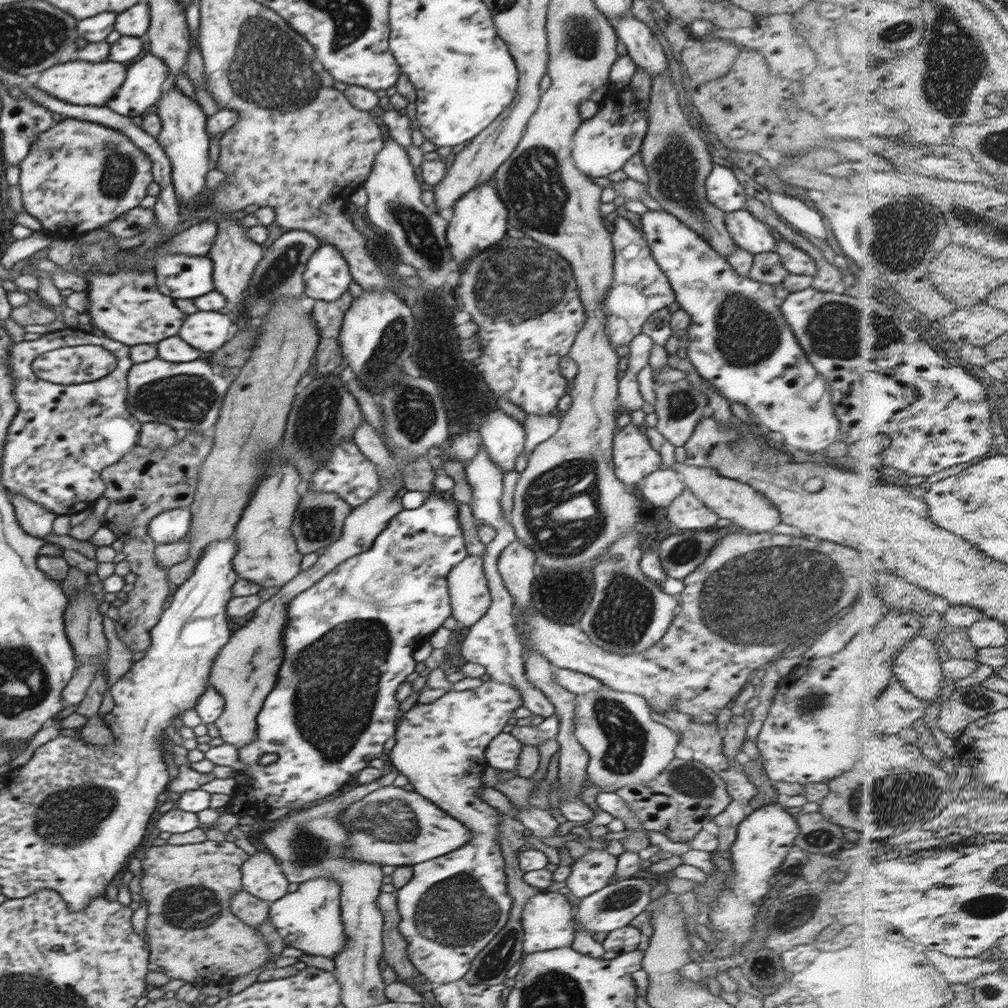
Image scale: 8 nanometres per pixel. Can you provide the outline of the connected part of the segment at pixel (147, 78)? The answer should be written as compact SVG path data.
M148 54L142 59L127 67L127 75L123 85L118 89L116 98L110 101L106 107L122 116L144 116L146 108L156 104L160 98L161 92L165 89L169 78L169 68L166 63L156 55Z

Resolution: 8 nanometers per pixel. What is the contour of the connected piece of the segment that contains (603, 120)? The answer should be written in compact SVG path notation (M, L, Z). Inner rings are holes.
M626 85L622 90L609 87L605 98L599 103L599 111L592 118L585 119L573 136L571 157L578 170L588 177L604 178L623 168L639 150L649 126L646 118L632 118L632 114L642 114L645 110L636 101L632 86Z

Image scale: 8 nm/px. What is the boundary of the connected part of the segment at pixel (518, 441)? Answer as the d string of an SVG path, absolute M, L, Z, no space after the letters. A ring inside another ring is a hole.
M501 409L488 412L480 424L479 433L482 437L482 451L490 456L505 472L515 470L516 460L525 446L525 429L522 424L504 414Z

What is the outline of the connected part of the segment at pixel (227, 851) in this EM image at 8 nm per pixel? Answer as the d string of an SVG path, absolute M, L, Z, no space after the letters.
M204 842L184 845L152 845L141 861L141 895L146 905L146 940L149 962L160 966L170 980L185 980L193 985L226 985L252 970L272 966L274 955L257 928L246 926L229 908L230 898L242 891L241 867L249 855L234 842Z

